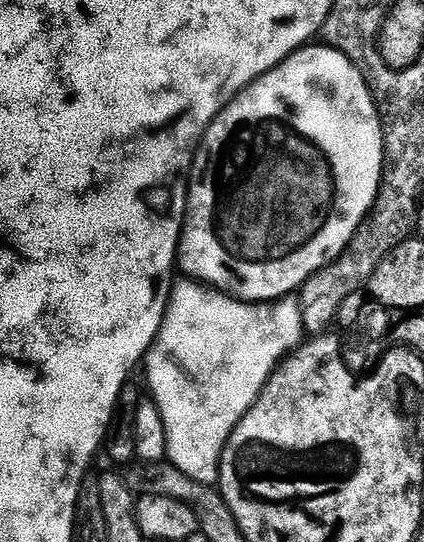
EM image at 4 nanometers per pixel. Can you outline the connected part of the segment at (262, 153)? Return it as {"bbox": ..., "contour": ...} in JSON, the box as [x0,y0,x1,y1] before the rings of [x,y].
{"bbox":[178,45,384,303],"contour":[[[305,45],[300,50],[287,55],[283,61],[274,69],[267,71],[265,75],[255,79],[249,83],[236,98],[229,101],[224,108],[216,114],[216,120],[208,126],[202,140],[202,150],[199,152],[198,158],[193,162],[191,172],[188,176],[188,210],[184,217],[184,229],[180,232],[180,249],[178,252],[178,267],[187,278],[203,283],[209,287],[215,287],[218,291],[232,296],[233,299],[242,299],[250,303],[262,303],[265,301],[275,301],[291,296],[293,293],[299,292],[310,276],[318,273],[323,267],[327,267],[332,260],[339,257],[344,250],[347,249],[349,241],[356,236],[356,231],[364,224],[368,214],[372,212],[372,206],[376,204],[376,198],[380,192],[380,183],[384,180],[384,124],[380,122],[380,109],[376,105],[376,100],[372,97],[372,90],[368,88],[368,82],[364,80],[364,74],[355,67],[346,56],[338,49],[327,45]]]}

